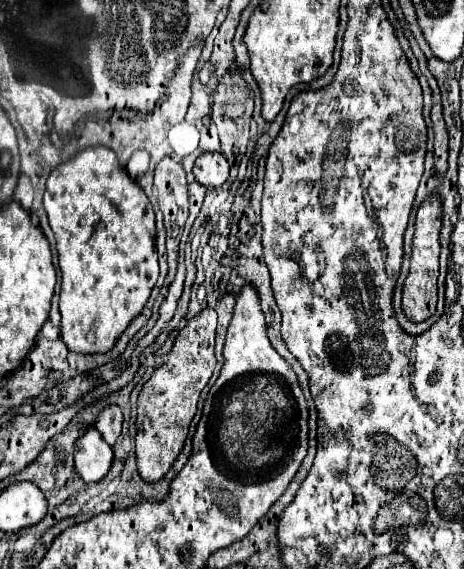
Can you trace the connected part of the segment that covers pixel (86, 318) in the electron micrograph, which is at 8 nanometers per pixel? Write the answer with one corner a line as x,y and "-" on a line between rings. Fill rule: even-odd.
103,145
81,149
67,161
59,163
59,167
47,177
43,205
55,235
63,279
59,299
61,339
73,353
105,353
115,345
131,319
141,313
159,277
153,207
143,189
119,165
115,151
-
89,329
95,329
95,343
85,339

